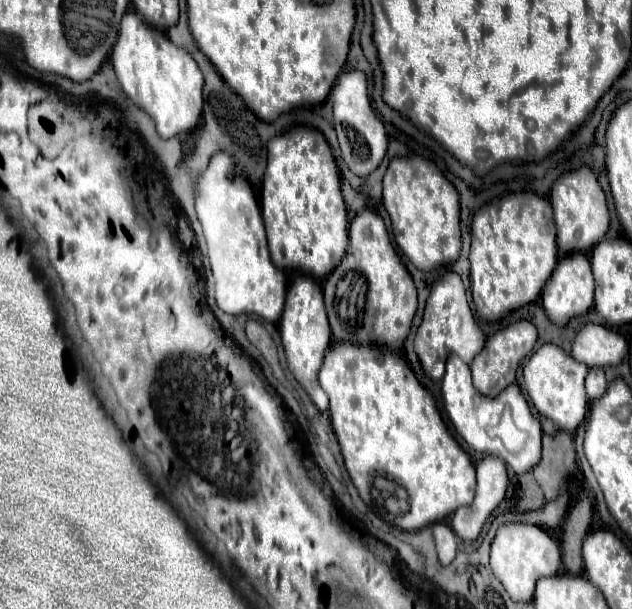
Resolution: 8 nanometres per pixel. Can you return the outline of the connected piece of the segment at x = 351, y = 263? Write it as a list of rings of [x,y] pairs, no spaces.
[[[361,210],[349,226],[349,252],[323,284],[331,334],[345,344],[375,344],[393,352],[403,348],[417,312],[415,284],[399,260],[385,222],[371,210]]]

